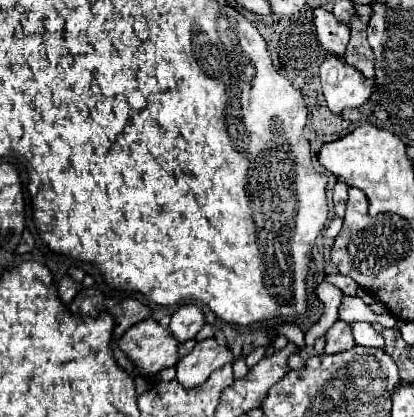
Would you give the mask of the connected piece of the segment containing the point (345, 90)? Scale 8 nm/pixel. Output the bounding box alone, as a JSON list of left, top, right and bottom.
[319,54,373,114]

